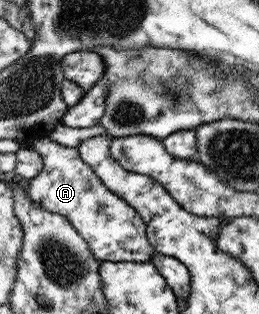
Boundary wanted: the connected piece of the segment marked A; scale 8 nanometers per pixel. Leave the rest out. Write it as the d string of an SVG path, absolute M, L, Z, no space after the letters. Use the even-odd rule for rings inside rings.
M48 136L31 142L28 147L39 153L43 162L43 169L37 177L29 180L29 182L19 181L19 184L22 185L20 189L25 190L26 195L34 203L39 203L43 210L47 210L47 212L65 217L71 226L83 236L91 254L98 261L147 262L150 260L153 250L147 242L145 236L146 227L143 220L135 213L134 208L131 208L123 200L103 187L95 172L91 171L86 162L83 162L82 158L78 156L77 149L57 144Z

